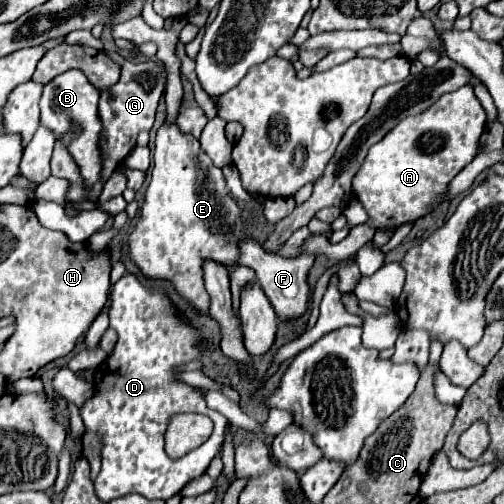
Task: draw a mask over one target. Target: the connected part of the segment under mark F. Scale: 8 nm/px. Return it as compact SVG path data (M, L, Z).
M243 235L239 241L239 263L241 265L249 265L255 269L257 273L257 283L263 287L265 295L269 297L275 313L279 315L279 319L297 319L299 315L305 313L307 309L307 301L309 301L309 287L307 287L307 271L313 265L315 255L299 255L293 259L275 255L275 253L267 253L265 249L261 249L261 245L249 237Z

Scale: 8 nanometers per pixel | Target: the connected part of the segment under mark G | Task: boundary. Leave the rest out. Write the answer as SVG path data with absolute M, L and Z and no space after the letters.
M105 51L119 67L121 67L121 77L115 85L99 91L99 119L103 123L101 131L101 181L105 183L117 165L125 161L125 157L133 151L137 143L139 131L149 131L155 121L155 109L157 103L165 91L167 83L167 73L163 67L159 67L155 61L143 61L143 63L131 63L129 59L121 57L115 51Z

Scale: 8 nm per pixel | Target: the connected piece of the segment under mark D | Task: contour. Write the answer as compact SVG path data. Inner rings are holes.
M135 273L123 275L113 285L107 315L111 321L111 329L117 331L117 343L105 363L95 369L93 397L79 407L85 429L95 433L101 441L101 473L97 477L97 495L103 501L111 501L129 493L139 493L147 499L169 499L179 493L189 481L201 477L207 471L211 459L219 451L219 445L222 445L228 422L221 413L207 407L205 393L199 387L179 381L181 371L177 371L177 367L201 359L203 351L207 349L207 345L203 343L203 331L195 329L189 321L181 317L181 313L161 287L145 287ZM179 411L203 413L212 420L214 427L211 436L201 447L189 451L181 459L171 459L163 449L163 433L167 429L167 419Z

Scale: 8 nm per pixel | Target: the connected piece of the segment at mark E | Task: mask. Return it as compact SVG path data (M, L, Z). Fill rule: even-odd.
M175 121L163 123L155 135L153 171L151 171L151 183L145 193L145 203L141 207L141 221L137 223L135 231L129 237L131 259L139 265L139 269L147 277L169 279L175 285L175 289L193 303L197 311L207 313L209 295L205 293L205 287L203 287L201 261L209 257L211 261L221 261L229 267L235 265L237 237L241 237L241 233L245 233L245 227L241 221L241 209L237 201L231 199L221 169L215 167L213 161L209 161L205 151L201 151L199 139L195 139L189 133L183 133Z

